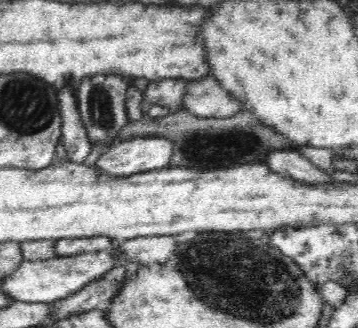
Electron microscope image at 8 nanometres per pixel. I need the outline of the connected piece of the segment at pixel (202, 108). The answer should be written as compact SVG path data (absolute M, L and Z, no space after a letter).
M211 74L206 78L198 80L190 80L186 87L184 97L184 107L197 118L228 118L233 117L236 113L242 112L244 109L243 102L235 99L229 91L227 91L217 78Z

